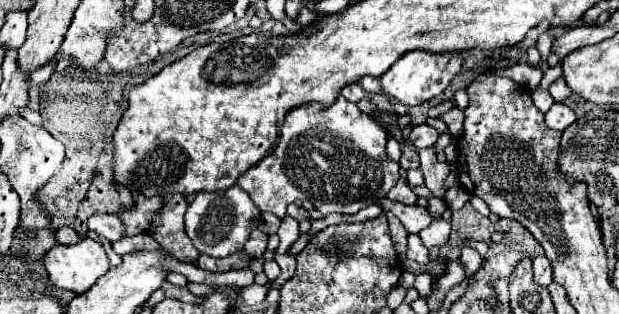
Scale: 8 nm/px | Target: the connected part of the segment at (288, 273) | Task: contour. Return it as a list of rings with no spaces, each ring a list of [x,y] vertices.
[[[274,255],[274,259],[276,259],[276,263],[280,265],[280,269],[282,269],[282,273],[274,279],[274,283],[270,283],[270,287],[274,287],[274,289],[280,289],[292,275],[294,275],[294,269],[296,269],[296,259],[294,259],[294,255]]]

